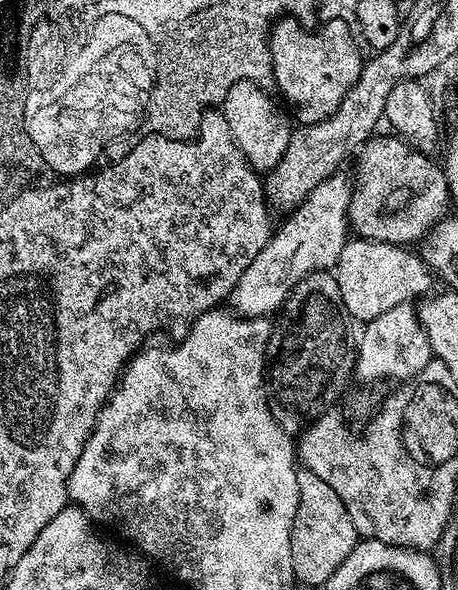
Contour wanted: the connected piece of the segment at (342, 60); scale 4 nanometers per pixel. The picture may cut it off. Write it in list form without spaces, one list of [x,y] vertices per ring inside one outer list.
[[[280,19],[271,26],[269,44],[271,47],[271,70],[275,76],[275,89],[283,92],[285,100],[291,104],[294,120],[300,126],[315,124],[325,120],[338,110],[338,105],[345,95],[357,83],[362,73],[364,58],[359,58],[360,46],[353,43],[353,35],[349,35],[349,27],[341,19],[324,20],[312,31],[294,19]]]

